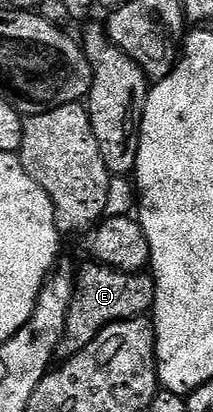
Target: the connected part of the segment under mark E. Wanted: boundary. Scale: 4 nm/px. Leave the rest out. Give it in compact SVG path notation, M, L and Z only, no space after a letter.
M98 261L80 266L75 281L75 296L69 305L69 317L65 317L65 331L57 352L60 360L81 353L101 329L122 319L146 316L155 306L155 281L150 274L138 271L118 271Z

